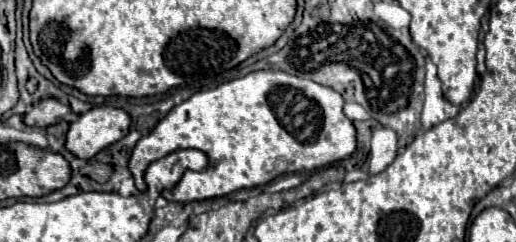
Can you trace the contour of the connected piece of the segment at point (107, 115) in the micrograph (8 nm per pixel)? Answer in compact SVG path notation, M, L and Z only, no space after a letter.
M93 107L67 131L65 147L79 159L91 159L129 133L131 117L117 107Z

